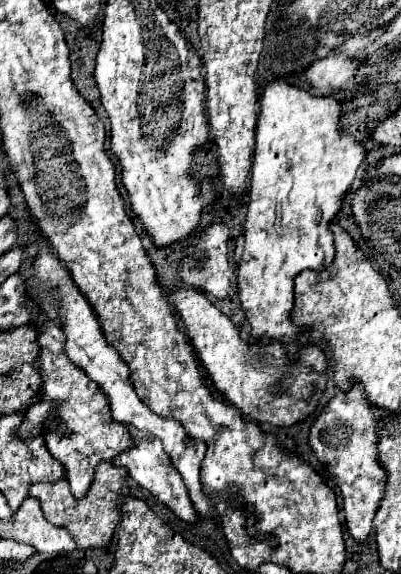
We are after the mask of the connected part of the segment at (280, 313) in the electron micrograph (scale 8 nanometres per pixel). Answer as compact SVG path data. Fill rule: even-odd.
M277 77L273 81L269 81L259 97L259 111L257 111L257 127L255 127L255 157L253 157L253 175L251 175L251 189L249 189L249 205L247 205L247 221L243 227L245 233L245 249L243 249L243 261L239 265L239 297L241 297L241 305L245 309L247 321L251 325L251 341L261 341L261 339L271 339L271 341L283 341L289 347L289 353L297 351L297 345L301 345L299 341L299 329L291 323L289 319L289 311L293 307L293 279L297 273L301 273L303 269L323 269L327 267L333 257L335 257L335 249L333 249L333 233L329 231L329 223L333 221L333 217L339 211L339 199L351 189L357 167L361 165L361 161L365 159L365 147L353 137L345 133L345 129L341 127L341 117L343 117L343 105L339 101L335 101L333 97L315 97L309 91L291 85L285 77Z

